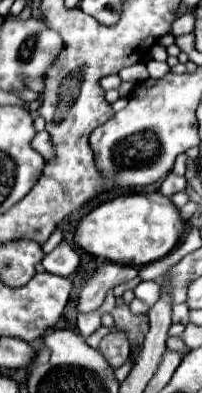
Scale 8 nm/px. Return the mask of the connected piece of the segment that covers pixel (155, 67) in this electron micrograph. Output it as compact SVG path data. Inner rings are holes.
M154 59L148 61L148 73L150 73L152 79L160 79L160 77L164 77L168 71L170 71L170 67L168 67L166 61L154 61Z

